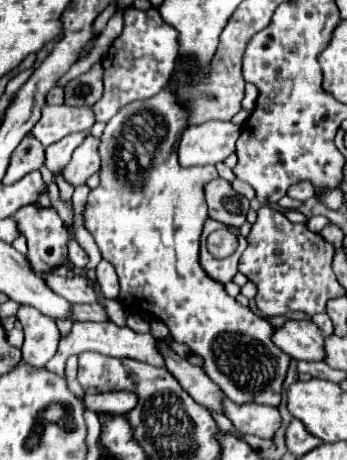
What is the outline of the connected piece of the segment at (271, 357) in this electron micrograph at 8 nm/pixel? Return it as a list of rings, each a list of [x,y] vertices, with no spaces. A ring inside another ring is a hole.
[[[173,81],[161,91],[157,93],[155,97],[151,99],[145,99],[145,101],[133,101],[131,105],[125,105],[105,127],[103,131],[103,141],[101,141],[101,185],[97,189],[93,189],[89,193],[89,199],[87,199],[87,205],[85,205],[85,211],[83,211],[83,225],[85,229],[93,235],[93,239],[97,241],[99,249],[101,249],[101,255],[103,259],[107,259],[117,275],[119,275],[119,285],[121,285],[121,295],[119,295],[119,301],[131,311],[131,313],[147,313],[147,315],[153,315],[155,319],[161,319],[167,323],[169,331],[171,331],[171,337],[177,341],[177,343],[183,343],[187,345],[193,353],[199,353],[203,359],[205,359],[205,373],[211,377],[211,381],[215,381],[219,385],[219,389],[235,403],[263,403],[263,405],[271,405],[271,407],[277,407],[279,401],[281,401],[281,383],[285,379],[285,373],[287,373],[287,367],[289,367],[289,357],[273,345],[271,341],[271,333],[275,331],[269,321],[265,317],[259,317],[255,315],[249,307],[241,307],[233,297],[229,297],[223,289],[223,285],[219,285],[217,281],[211,281],[205,277],[201,265],[199,265],[199,239],[201,239],[201,231],[203,231],[203,223],[207,219],[207,203],[205,203],[205,197],[203,197],[203,185],[217,175],[217,169],[213,165],[203,165],[203,167],[181,167],[179,161],[177,161],[177,153],[175,153],[175,143],[177,143],[177,137],[181,137],[183,129],[187,129],[187,111],[175,101],[175,85]]]

